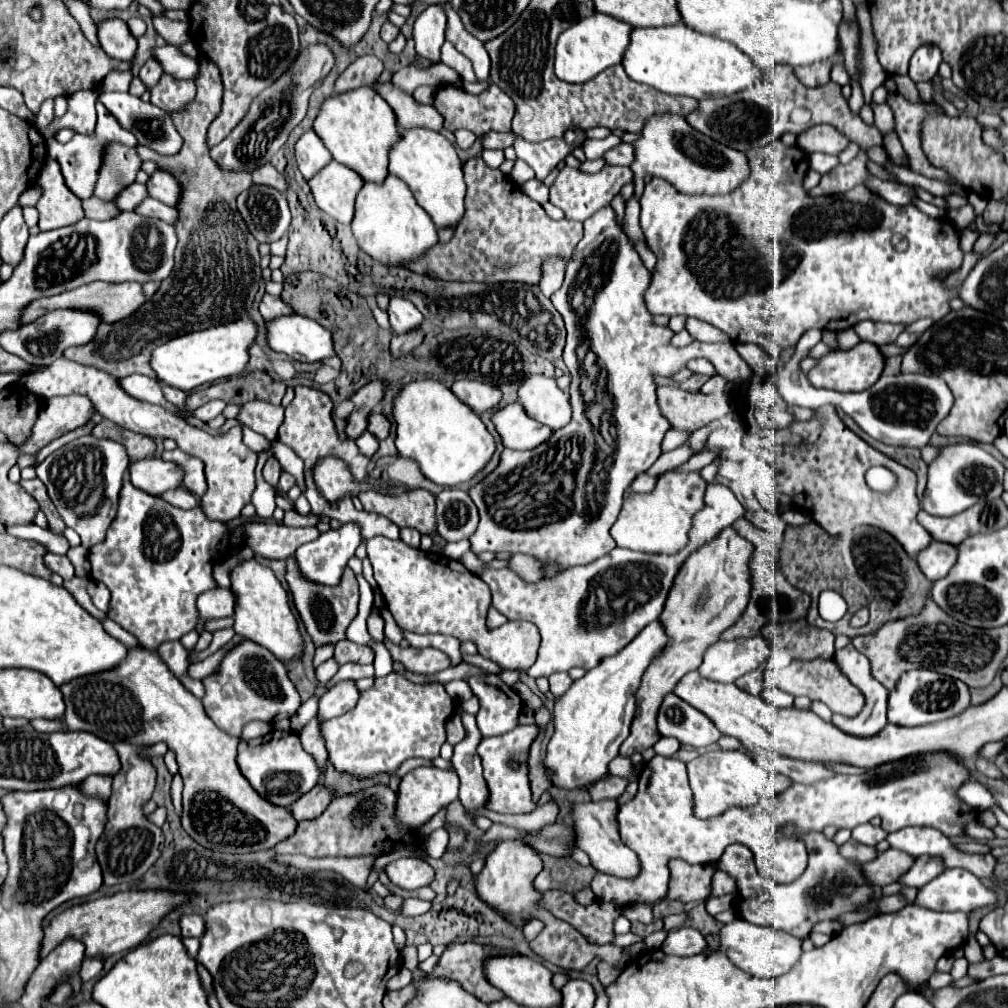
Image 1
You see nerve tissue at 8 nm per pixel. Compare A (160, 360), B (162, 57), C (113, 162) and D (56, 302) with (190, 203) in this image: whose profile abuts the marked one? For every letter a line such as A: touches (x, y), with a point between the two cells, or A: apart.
A: touches (183, 335)
B: touches (199, 68)
C: touches (138, 154)
D: touches (124, 318)

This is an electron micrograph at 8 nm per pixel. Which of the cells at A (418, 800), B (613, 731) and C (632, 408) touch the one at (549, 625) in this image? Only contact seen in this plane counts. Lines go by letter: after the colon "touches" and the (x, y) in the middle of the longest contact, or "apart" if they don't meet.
A: apart
B: touches (624, 646)
C: touches (580, 564)

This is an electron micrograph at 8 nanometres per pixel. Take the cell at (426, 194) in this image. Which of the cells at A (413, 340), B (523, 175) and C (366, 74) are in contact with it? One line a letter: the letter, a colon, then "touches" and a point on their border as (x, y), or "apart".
A: apart
B: apart
C: apart

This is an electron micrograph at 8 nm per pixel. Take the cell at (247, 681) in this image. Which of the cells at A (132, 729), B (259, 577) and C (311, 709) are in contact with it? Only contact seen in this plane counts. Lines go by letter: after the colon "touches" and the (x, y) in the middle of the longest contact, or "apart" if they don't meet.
A: touches (214, 722)
B: touches (263, 647)
C: touches (296, 710)

